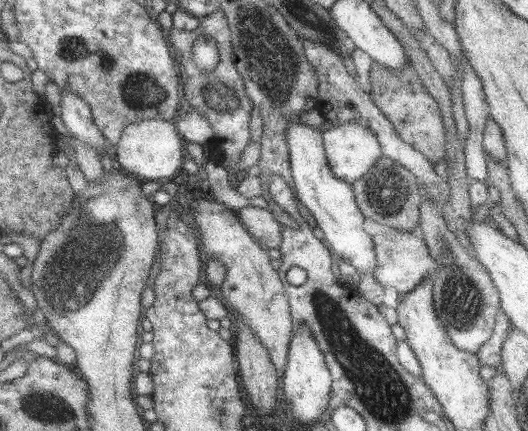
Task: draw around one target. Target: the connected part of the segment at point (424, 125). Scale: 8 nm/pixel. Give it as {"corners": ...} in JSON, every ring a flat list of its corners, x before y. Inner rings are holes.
{"corners":[[408,59,402,68,387,68,372,62,370,65,369,95,377,109,393,126,395,134,401,141,408,143,415,151,424,155,432,165,436,165,439,159,445,159,446,133,443,131,442,113,434,97,424,89,422,81,415,73]]}

